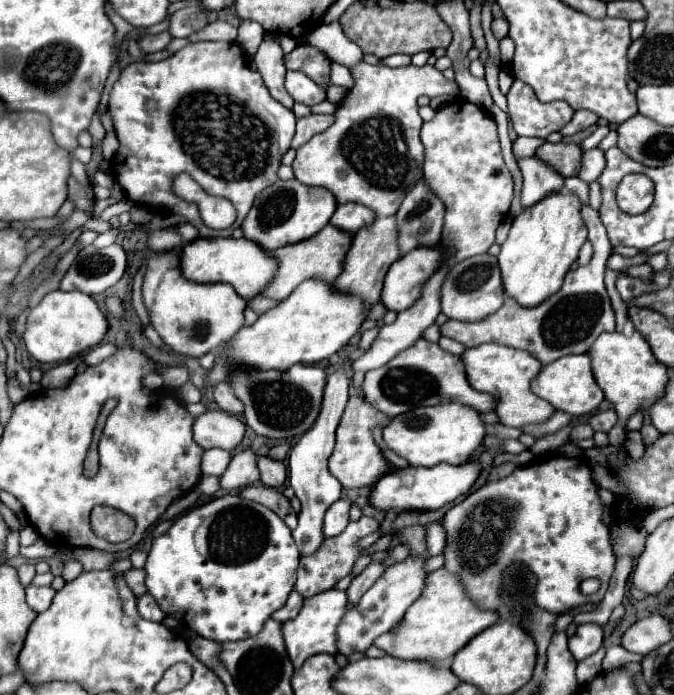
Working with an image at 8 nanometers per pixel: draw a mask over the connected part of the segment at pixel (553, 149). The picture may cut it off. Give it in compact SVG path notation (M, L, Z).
M545 142L541 148L537 148L535 154L541 160L549 162L563 176L577 176L579 170L581 170L581 156L583 156L581 144L573 144L573 142L551 144L551 142Z

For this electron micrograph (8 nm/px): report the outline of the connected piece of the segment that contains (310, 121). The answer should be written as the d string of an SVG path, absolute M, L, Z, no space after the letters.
M311 114L311 116L305 116L305 118L297 118L297 134L293 136L291 146L299 148L311 136L323 132L331 124L333 124L333 114Z

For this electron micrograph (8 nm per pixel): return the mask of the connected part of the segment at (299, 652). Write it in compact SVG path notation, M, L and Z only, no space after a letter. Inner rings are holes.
M331 588L327 592L321 592L313 598L307 598L299 616L285 622L283 626L283 638L287 646L287 654L295 668L299 668L305 658L315 654L337 654L337 626L341 624L341 618L347 612L347 596L343 590Z

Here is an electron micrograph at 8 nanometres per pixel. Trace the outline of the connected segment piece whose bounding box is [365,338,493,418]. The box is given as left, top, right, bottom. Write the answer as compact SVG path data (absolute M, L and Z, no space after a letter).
M419 338L407 352L401 352L389 364L369 370L365 374L365 398L387 416L395 418L403 412L409 412L411 406L435 406L443 400L457 400L461 404L469 404L477 408L477 412L491 412L493 398L489 394L477 392L471 388L465 376L463 360L455 354L445 352L439 344L427 342Z

